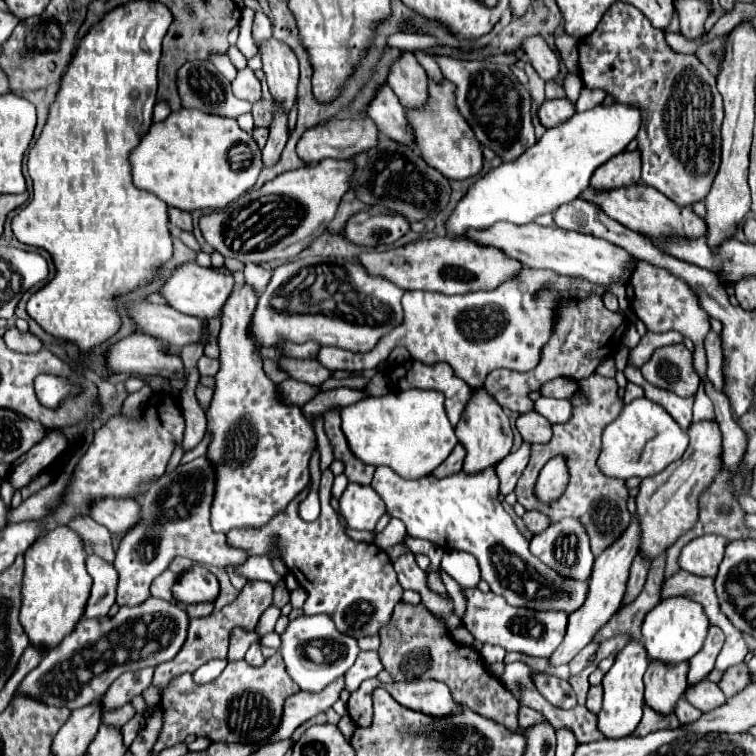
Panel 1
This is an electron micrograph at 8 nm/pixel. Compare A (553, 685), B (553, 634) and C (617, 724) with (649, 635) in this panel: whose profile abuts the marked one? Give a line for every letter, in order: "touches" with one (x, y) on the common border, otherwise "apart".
A: apart
B: apart
C: touches (645, 649)

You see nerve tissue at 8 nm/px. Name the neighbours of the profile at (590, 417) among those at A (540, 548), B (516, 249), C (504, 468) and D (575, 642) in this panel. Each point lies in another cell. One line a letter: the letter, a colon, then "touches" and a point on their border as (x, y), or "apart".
A: touches (584, 529)
B: apart
C: touches (524, 468)
D: touches (618, 538)

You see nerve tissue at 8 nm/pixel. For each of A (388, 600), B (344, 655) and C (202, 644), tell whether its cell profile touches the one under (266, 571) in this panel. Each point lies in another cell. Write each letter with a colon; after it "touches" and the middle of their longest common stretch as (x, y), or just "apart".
A: touches (258, 555)
B: apart
C: touches (263, 580)

